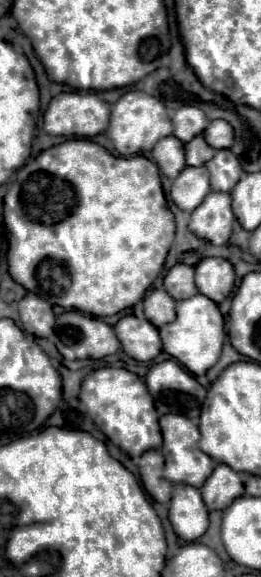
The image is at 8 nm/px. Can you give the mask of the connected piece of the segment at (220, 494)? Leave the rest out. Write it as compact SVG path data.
M217 465L211 477L199 489L207 509L225 509L243 495L241 475L227 465Z

